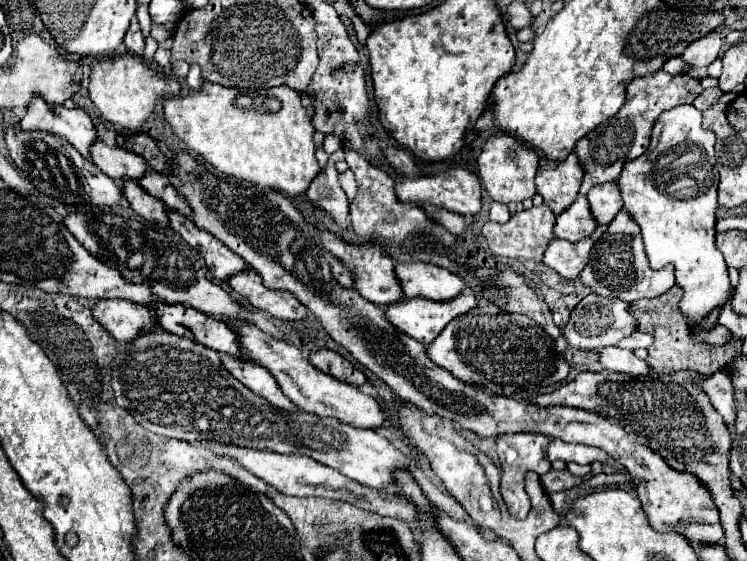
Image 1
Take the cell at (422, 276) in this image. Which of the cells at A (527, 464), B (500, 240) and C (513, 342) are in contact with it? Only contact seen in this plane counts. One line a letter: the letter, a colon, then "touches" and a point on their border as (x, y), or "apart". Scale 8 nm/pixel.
A: apart
B: apart
C: apart

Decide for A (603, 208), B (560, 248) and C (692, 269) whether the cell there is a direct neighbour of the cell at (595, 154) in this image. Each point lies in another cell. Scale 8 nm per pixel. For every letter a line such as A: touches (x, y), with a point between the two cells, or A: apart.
A: touches (599, 184)
B: apart
C: touches (627, 161)

